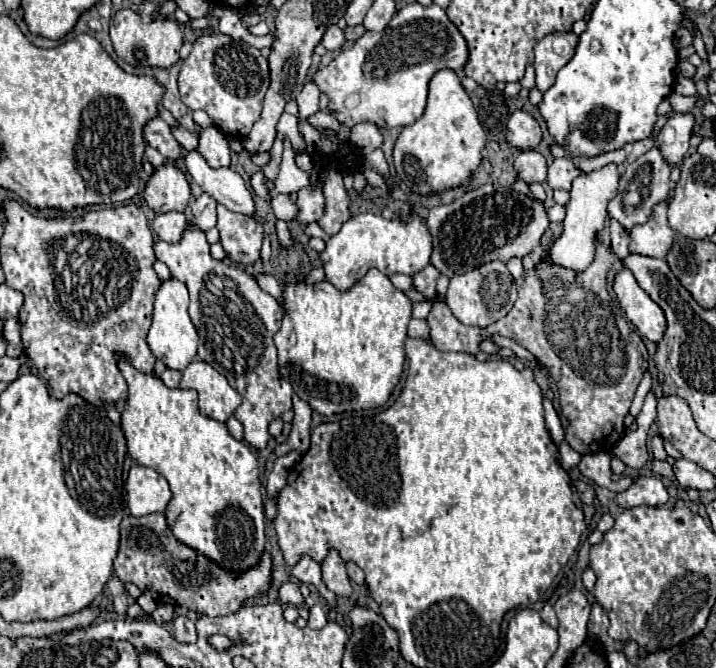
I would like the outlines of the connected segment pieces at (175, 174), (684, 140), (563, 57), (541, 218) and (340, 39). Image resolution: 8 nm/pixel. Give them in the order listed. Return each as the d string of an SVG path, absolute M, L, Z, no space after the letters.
M171 161L157 167L149 177L143 197L155 213L185 211L191 199L189 181L185 173Z
M677 113L663 125L657 137L657 145L663 157L671 165L677 165L685 157L693 127L695 127L695 117L691 113Z
M551 33L545 35L535 45L535 73L537 73L537 89L545 93L553 83L559 67L563 67L577 47L577 35L569 33Z
M489 185L467 191L449 205L433 207L427 215L427 227L433 237L431 265L435 265L439 273L451 277L455 273L473 271L495 259L507 263L511 257L525 257L539 247L549 227L549 217L543 201L509 187Z
M337 25L329 27L327 35L323 35L323 41L321 41L321 45L327 51L339 51L343 47L343 43L345 43L345 35L343 35L343 31Z

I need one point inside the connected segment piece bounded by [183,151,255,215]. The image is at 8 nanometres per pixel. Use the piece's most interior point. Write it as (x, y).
(225, 186)

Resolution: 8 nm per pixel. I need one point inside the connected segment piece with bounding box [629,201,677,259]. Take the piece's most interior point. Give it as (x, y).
(655, 237)

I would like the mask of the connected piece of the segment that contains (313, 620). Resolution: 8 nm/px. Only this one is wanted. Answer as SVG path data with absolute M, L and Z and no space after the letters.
M313 605L311 607L311 613L309 613L309 627L311 629L321 629L323 625L327 623L327 613L325 613L325 609L321 607L321 605Z

